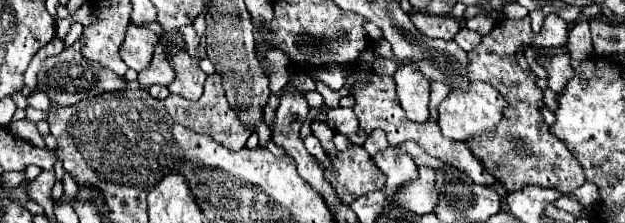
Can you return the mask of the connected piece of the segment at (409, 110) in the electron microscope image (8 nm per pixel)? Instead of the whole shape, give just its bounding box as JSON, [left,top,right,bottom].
[395,65,429,123]

